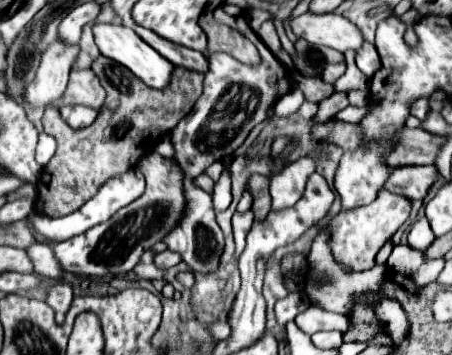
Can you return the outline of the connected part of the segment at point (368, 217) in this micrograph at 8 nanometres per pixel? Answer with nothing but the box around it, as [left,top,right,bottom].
[328,189,410,271]

